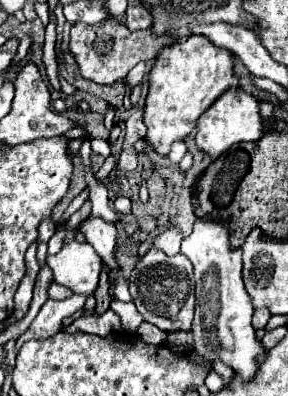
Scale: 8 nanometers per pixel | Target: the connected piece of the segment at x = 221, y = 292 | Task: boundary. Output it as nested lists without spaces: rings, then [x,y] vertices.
[[[207,216],[207,220],[197,220],[193,232],[183,238],[181,254],[185,254],[195,268],[197,302],[193,318],[193,350],[209,360],[221,358],[239,376],[243,376],[243,380],[249,380],[249,376],[255,374],[255,356],[261,356],[265,348],[255,338],[255,330],[251,326],[253,308],[241,280],[241,248],[231,252],[227,228]]]

